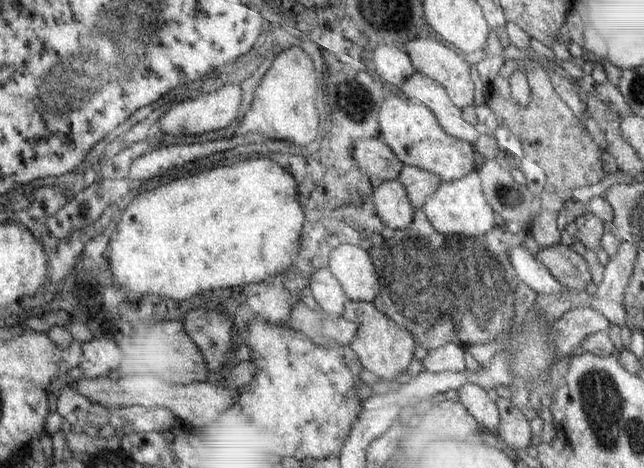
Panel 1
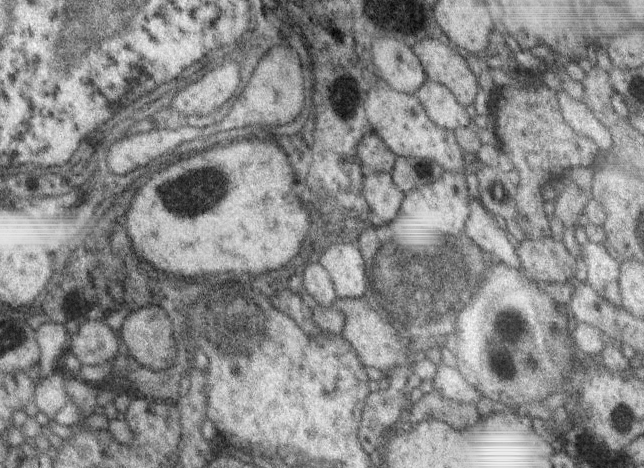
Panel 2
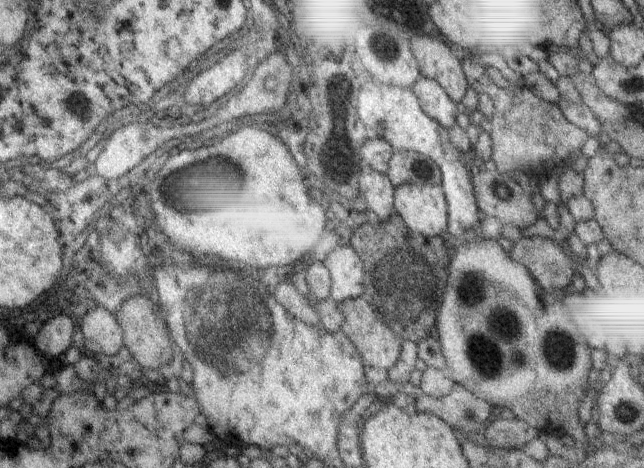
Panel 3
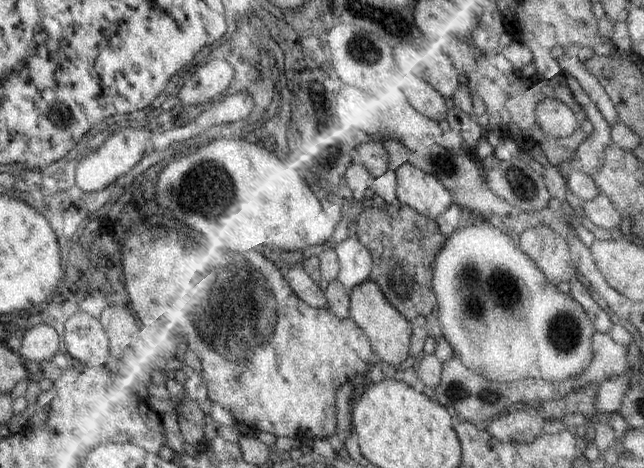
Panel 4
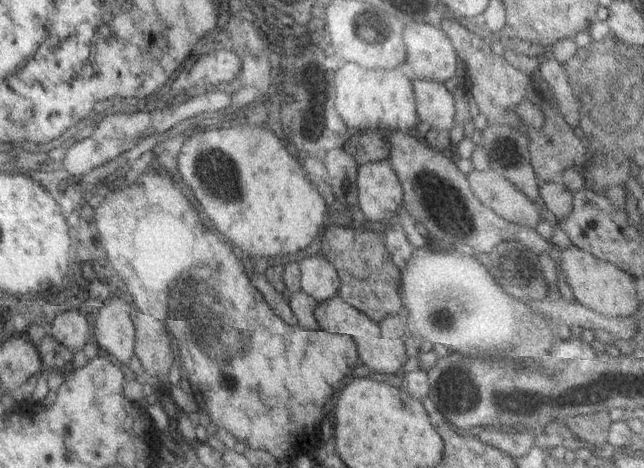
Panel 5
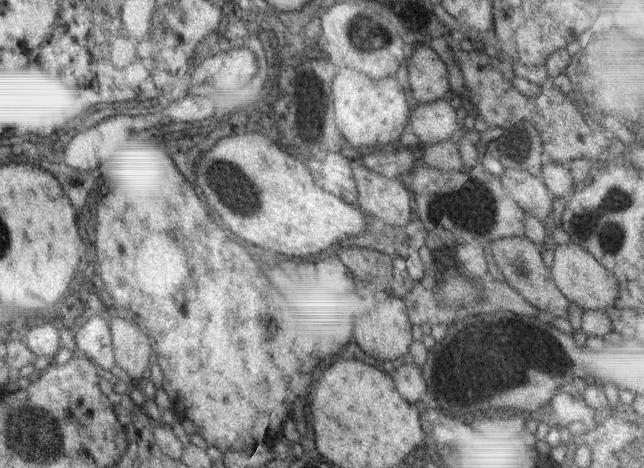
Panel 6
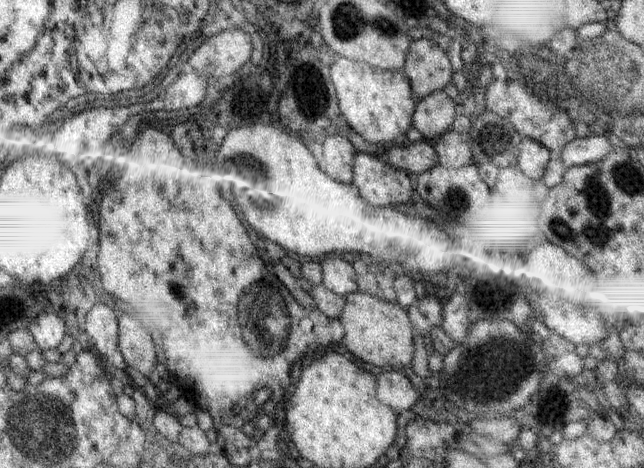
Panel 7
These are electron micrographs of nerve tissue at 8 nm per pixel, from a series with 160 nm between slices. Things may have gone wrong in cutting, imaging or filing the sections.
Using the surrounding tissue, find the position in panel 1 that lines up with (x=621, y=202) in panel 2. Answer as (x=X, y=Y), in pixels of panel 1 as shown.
(x=610, y=195)

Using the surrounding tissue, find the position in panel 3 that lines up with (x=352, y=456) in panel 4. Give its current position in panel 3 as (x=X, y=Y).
(x=339, y=467)

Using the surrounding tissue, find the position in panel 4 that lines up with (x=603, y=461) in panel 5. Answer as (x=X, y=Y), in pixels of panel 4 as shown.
(x=603, y=445)

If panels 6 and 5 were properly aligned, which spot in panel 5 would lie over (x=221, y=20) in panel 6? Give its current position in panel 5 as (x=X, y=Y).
(x=214, y=13)

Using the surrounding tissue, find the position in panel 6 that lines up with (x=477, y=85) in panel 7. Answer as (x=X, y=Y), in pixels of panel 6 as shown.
(x=478, y=94)

